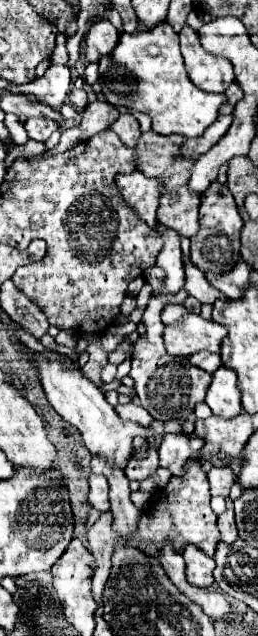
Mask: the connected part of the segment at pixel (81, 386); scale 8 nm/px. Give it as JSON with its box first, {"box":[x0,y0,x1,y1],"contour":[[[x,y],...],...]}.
{"box":[31,353,143,469],"contour":[[[33,353],[31,359],[37,363],[39,381],[47,395],[47,401],[65,421],[69,421],[73,427],[77,427],[81,431],[87,449],[93,455],[103,455],[107,461],[125,469],[125,465],[131,457],[131,441],[135,435],[143,435],[143,427],[135,425],[131,421],[123,421],[115,413],[115,409],[107,403],[103,391],[95,383],[87,381],[87,377],[83,377],[79,367],[75,367],[75,365],[65,367],[61,363],[59,353],[53,353],[51,357],[45,357],[43,353]]]}

